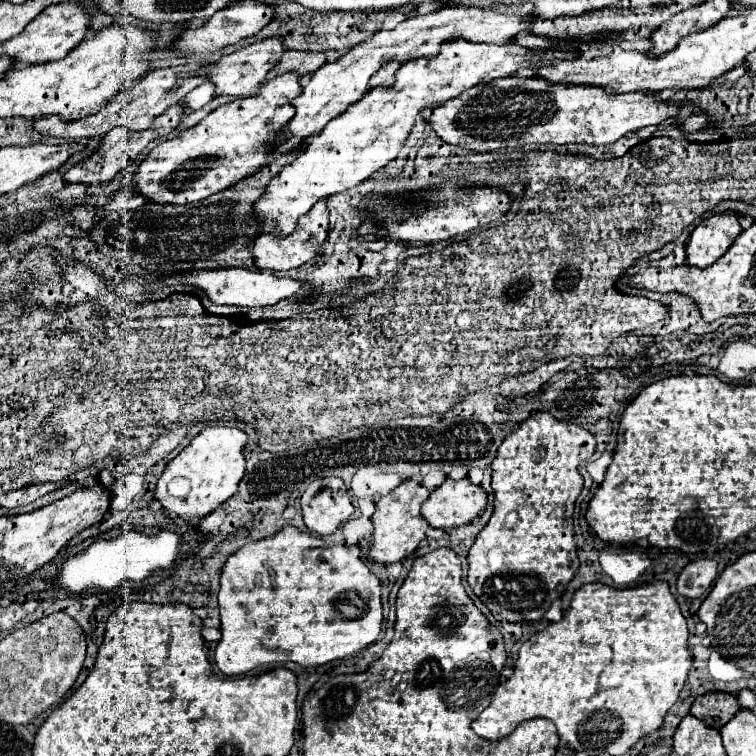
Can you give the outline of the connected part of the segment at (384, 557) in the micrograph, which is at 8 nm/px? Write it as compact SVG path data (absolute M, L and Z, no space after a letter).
M404 480L398 488L394 488L390 494L382 496L376 502L376 512L370 518L374 524L372 550L368 554L370 560L380 564L392 564L408 558L418 548L418 544L424 540L424 532L428 530L428 524L420 514L420 506L428 500L428 496L430 492L422 484L414 480Z

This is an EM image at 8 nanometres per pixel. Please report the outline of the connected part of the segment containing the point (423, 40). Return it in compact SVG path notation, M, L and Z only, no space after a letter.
M532 4L520 6L496 6L496 8L474 8L474 6L444 6L426 16L414 16L400 22L394 30L374 32L366 42L356 44L348 54L338 58L336 62L324 64L318 68L308 80L302 84L302 92L292 100L296 108L294 118L282 128L284 136L278 136L266 142L266 148L278 148L282 142L304 142L310 136L322 132L322 128L338 114L342 114L350 104L360 100L368 92L368 80L390 60L400 64L420 58L420 56L436 56L438 48L450 36L462 36L470 42L486 42L486 44L508 44L520 32L528 32L528 24L534 22Z

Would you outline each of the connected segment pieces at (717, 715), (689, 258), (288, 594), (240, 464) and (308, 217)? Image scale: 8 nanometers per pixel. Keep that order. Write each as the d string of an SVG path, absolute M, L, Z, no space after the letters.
M706 692L694 700L690 714L696 716L698 720L704 720L708 726L720 730L738 710L740 704L734 694Z
M726 212L704 220L690 236L690 244L686 246L686 264L708 268L726 254L740 232L742 226L738 222L738 214Z
M284 526L274 536L244 544L228 556L220 574L220 622L222 638L216 646L216 664L224 676L242 676L262 664L296 662L322 666L348 658L374 644L382 628L380 580L360 560L358 546L314 546L312 536L294 526Z
M204 428L174 460L168 462L164 474L156 484L154 498L166 512L176 514L190 524L208 516L236 494L246 470L246 460L242 456L246 440L248 436L238 428Z
M320 200L312 206L312 210L308 214L302 216L302 220L298 220L296 230L290 236L276 238L274 234L260 234L254 240L254 250L252 250L254 266L260 270L264 270L264 268L270 268L270 270L298 268L315 256L326 240L326 236L328 236L328 208L326 208L326 200Z

